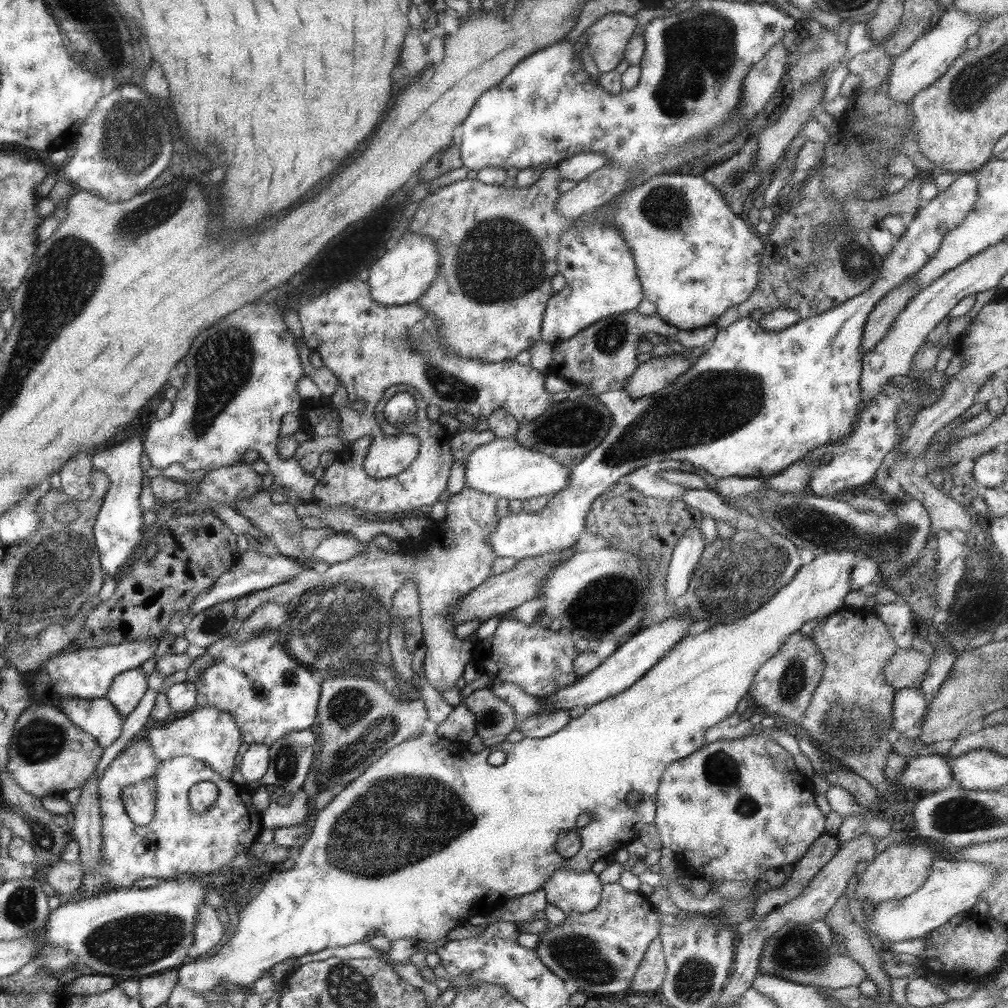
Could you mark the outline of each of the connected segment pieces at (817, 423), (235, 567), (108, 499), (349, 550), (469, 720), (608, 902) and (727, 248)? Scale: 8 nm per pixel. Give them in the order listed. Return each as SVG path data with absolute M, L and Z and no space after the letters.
M975 173L958 174L946 190L938 191L935 198L924 204L916 215L908 219L905 233L895 240L892 251L882 257L878 277L869 290L845 300L821 314L799 319L795 324L777 332L763 330L758 323L745 317L734 320L725 328L717 327L713 340L704 353L665 388L641 398L631 398L621 390L590 394L584 388L572 385L566 379L555 375L544 375L544 387L550 394L567 392L569 398L581 395L595 397L612 416L612 425L605 438L590 450L570 470L569 484L546 501L537 514L509 513L498 518L497 526L488 536L488 543L495 558L512 558L516 562L523 558L541 557L577 547L581 530L585 528L585 515L590 504L599 495L634 468L647 462L682 460L692 466L705 469L717 480L725 476L751 476L767 479L781 472L812 449L842 440L852 432L858 410L860 410L859 375L862 369L860 340L865 319L873 305L886 292L895 288L905 277L913 275L933 256L937 247L949 231L961 224L972 210L977 196Z
M247 549L242 554L238 554L232 565L232 569L223 572L209 590L205 590L205 593L193 598L193 602L189 604L188 611L186 612L187 616L183 618L182 623L184 627L187 627L189 620L193 616L199 614L199 612L203 609L207 609L209 606L213 606L213 604L239 599L239 597L249 595L255 591L265 590L269 587L286 583L302 571L305 571L305 566L293 562L293 558L287 558L287 556L281 556L280 554L275 557L263 557L261 553Z
M131 436L113 445L113 448L95 452L90 457L92 468L105 474L108 480L107 490L92 526L92 537L101 571L109 577L115 577L122 570L122 566L143 540L143 510L138 501L140 489L145 483L139 465L143 440L144 437Z
M341 532L324 538L311 554L311 566L317 562L325 563L326 566L343 562L353 556L365 552L368 543L357 543L352 537L346 537Z
M459 704L441 721L434 730L444 742L466 742L473 735L473 714L464 705Z
M616 882L602 884L600 901L593 910L584 914L572 914L572 912L565 914L565 920L561 925L550 925L550 929L538 934L539 943L534 951L537 958L555 976L564 981L575 980L579 990L587 990L593 994L623 992L628 988L631 977L647 950L647 945L658 936L660 925L657 915L658 911L648 901L648 896L639 892L627 892Z
M659 173L625 191L614 200L607 216L608 232L617 232L633 257L642 297L655 305L655 314L669 326L682 331L706 327L728 308L743 302L757 284L757 270L763 253L762 241L744 215L729 210L717 188L705 179L679 173Z

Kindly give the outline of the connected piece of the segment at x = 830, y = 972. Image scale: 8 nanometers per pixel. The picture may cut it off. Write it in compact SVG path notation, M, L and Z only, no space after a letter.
M794 922L785 923L765 939L758 958L758 973L769 973L794 983L831 990L858 986L866 979L865 971L851 957L839 954L834 945L829 949L823 946L809 924Z

